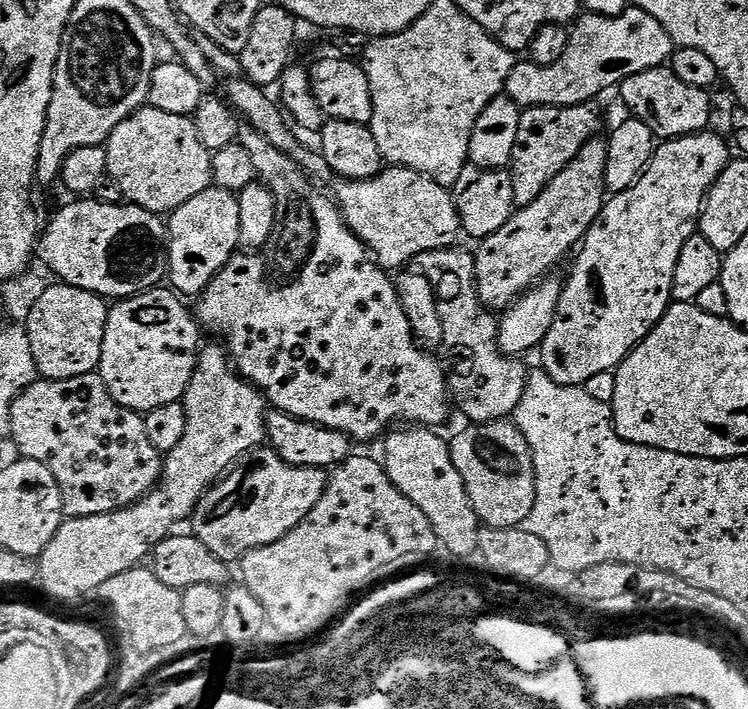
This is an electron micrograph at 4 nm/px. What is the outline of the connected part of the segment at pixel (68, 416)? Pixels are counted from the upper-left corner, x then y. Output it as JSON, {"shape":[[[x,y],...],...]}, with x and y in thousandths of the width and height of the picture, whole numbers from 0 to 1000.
{"shape":[[[128,525],[110,528],[104,533],[88,533],[87,536],[49,535],[47,542],[41,542],[37,549],[16,568],[16,606],[13,621],[21,625],[21,632],[27,636],[23,639],[25,639],[31,647],[56,652],[56,657],[61,657],[72,669],[72,674],[78,680],[80,695],[83,697],[86,725],[87,729],[91,731],[130,728],[131,725],[155,722],[159,717],[171,717],[176,711],[183,711],[197,694],[203,693],[203,690],[214,681],[214,667],[219,663],[217,639],[201,625],[201,616],[195,612],[193,587],[186,581],[174,578],[168,573],[163,573],[158,567],[152,567],[147,550],[142,550],[142,539],[136,539],[136,533]]]}

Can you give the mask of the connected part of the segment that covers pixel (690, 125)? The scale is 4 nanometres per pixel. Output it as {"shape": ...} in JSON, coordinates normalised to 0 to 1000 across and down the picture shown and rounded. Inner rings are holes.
{"shape":[[[893,93],[870,96],[837,110],[826,121],[828,130],[836,150],[845,157],[841,159],[869,178],[873,193],[884,199],[901,197],[906,192],[926,192],[929,186],[943,185],[955,169],[952,141],[947,137],[951,134],[933,121],[917,121],[917,116],[902,107]]]}

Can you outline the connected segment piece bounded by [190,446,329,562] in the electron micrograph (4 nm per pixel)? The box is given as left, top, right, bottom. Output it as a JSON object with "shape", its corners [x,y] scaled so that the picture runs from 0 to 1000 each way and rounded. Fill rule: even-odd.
{"shape":[[[362,630],[340,632],[336,638],[326,639],[267,704],[254,729],[255,749],[271,764],[275,776],[291,787],[302,793],[320,791],[334,776],[372,764],[372,759],[393,748],[393,742],[398,742],[398,736],[404,736],[404,731],[409,731],[409,725],[425,714],[425,702],[430,702],[436,691],[439,673],[440,667],[430,660],[388,657]]]}

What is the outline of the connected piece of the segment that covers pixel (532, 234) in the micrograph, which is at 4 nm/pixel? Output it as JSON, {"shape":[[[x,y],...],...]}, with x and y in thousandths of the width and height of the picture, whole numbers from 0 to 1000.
{"shape":[[[793,195],[770,221],[714,279],[714,285],[699,289],[660,330],[640,340],[635,351],[636,381],[634,399],[642,426],[654,437],[678,437],[711,405],[729,394],[733,384],[759,354],[763,357],[779,340],[799,302],[810,286],[810,223],[813,200],[807,195]]]}

